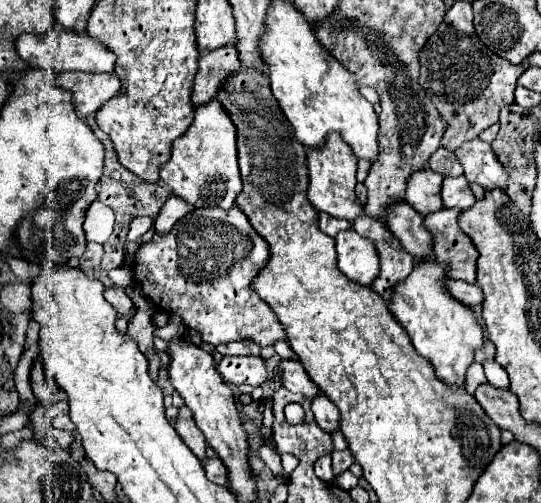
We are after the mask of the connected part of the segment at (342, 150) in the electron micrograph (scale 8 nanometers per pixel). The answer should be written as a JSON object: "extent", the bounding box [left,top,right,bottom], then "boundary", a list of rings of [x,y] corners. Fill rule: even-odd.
{"extent":[306,132,364,220],"boundary":[[[330,132],[326,136],[324,146],[320,148],[308,148],[306,150],[306,164],[308,164],[308,174],[310,174],[310,186],[308,186],[308,200],[318,212],[326,212],[334,218],[346,218],[346,220],[356,220],[364,212],[362,204],[358,202],[354,194],[356,186],[356,156],[352,148],[342,140],[338,132]]]}

